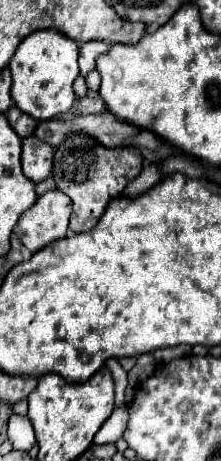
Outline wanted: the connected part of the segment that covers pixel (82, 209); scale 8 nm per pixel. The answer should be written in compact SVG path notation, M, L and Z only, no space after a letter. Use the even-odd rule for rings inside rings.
M73 132L71 136L67 136L55 148L53 178L57 188L73 200L73 214L69 228L75 234L91 230L99 222L109 200L119 196L125 190L125 186L141 172L141 168L143 168L143 156L135 146L105 148L95 138L81 132Z

